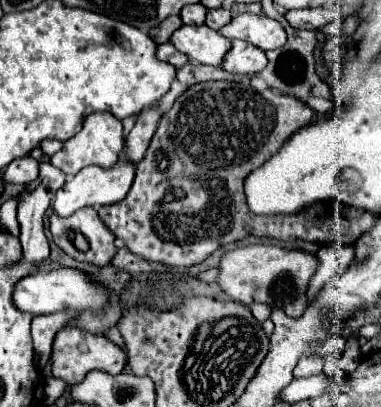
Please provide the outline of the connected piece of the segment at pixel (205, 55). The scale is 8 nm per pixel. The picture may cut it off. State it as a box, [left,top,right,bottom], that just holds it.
[170,26,230,66]

